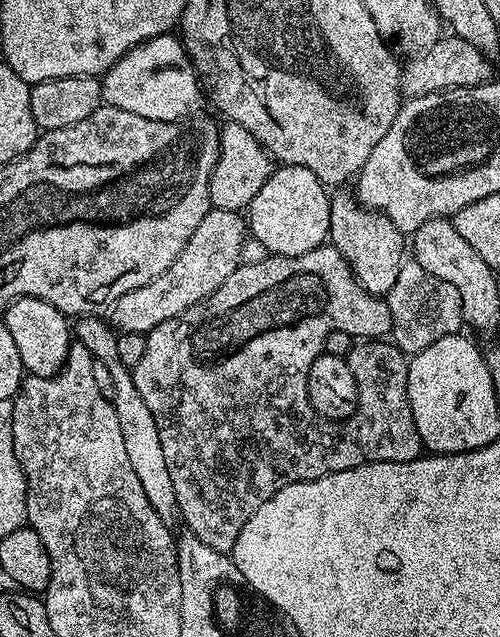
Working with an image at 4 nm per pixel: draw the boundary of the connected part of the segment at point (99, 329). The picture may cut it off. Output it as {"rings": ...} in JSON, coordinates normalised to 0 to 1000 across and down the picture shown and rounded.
{"rings":[[[166,493],[148,504],[146,527],[156,538],[168,540],[192,567],[210,570],[226,593],[230,619],[224,633],[230,648],[242,662],[242,683],[250,692],[250,713],[258,713],[258,732],[274,743],[274,752],[290,769],[290,782],[298,782],[298,794],[314,801],[326,818],[342,819],[358,810],[354,776],[346,769],[346,750],[338,750],[338,732],[330,732],[330,713],[322,708],[322,686],[314,681],[314,662],[306,662],[306,650],[298,637],[290,637],[290,625],[274,615],[274,606],[262,592],[264,579],[242,568],[242,554],[234,549],[238,527],[232,516],[212,501],[184,493]]]}

